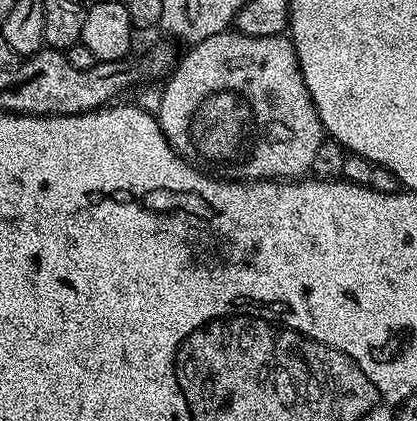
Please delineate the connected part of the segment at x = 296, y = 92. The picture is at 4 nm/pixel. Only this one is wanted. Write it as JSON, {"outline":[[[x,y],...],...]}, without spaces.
{"outline":[[[237,31],[217,33],[203,41],[193,42],[186,54],[177,58],[172,72],[165,78],[161,86],[160,107],[156,110],[158,126],[162,133],[170,141],[170,146],[179,153],[183,159],[191,163],[202,163],[198,161],[215,161],[213,172],[226,179],[236,181],[269,181],[271,179],[302,179],[312,170],[312,159],[316,159],[316,151],[324,140],[322,120],[318,118],[316,107],[310,98],[308,87],[304,83],[304,77],[298,66],[298,56],[294,51],[294,43],[289,36],[280,37],[249,37]]]}

